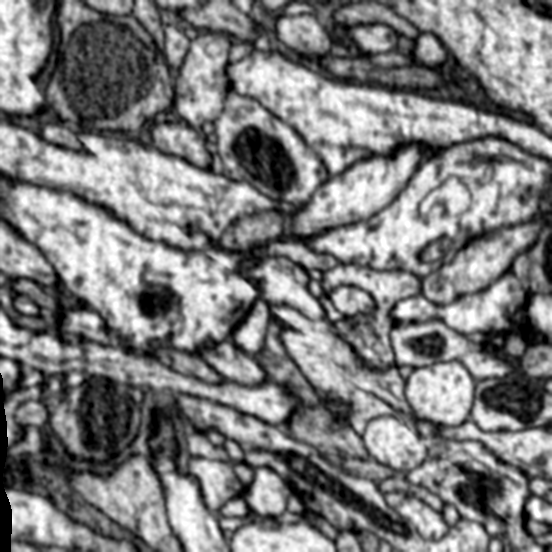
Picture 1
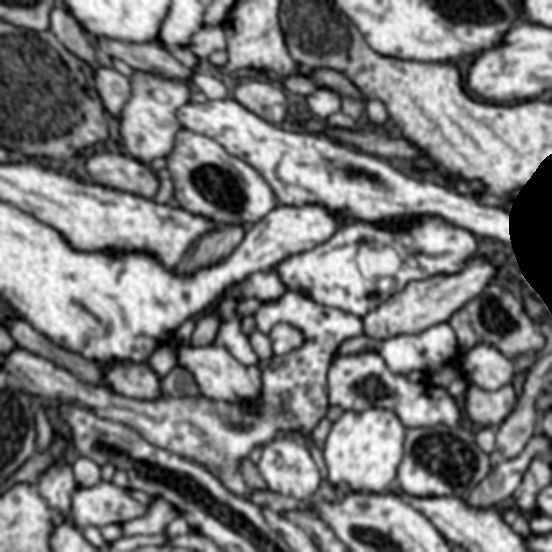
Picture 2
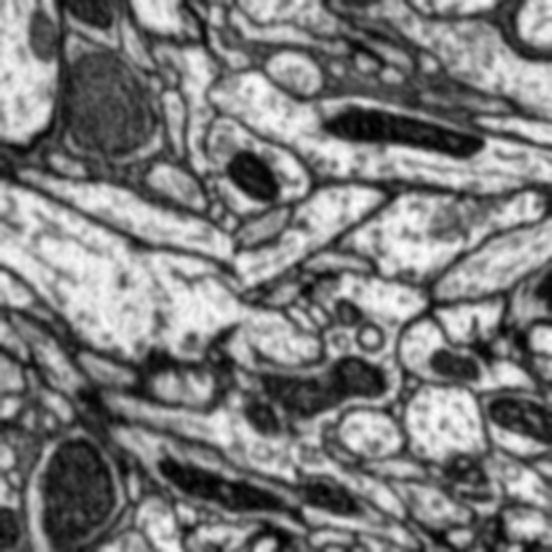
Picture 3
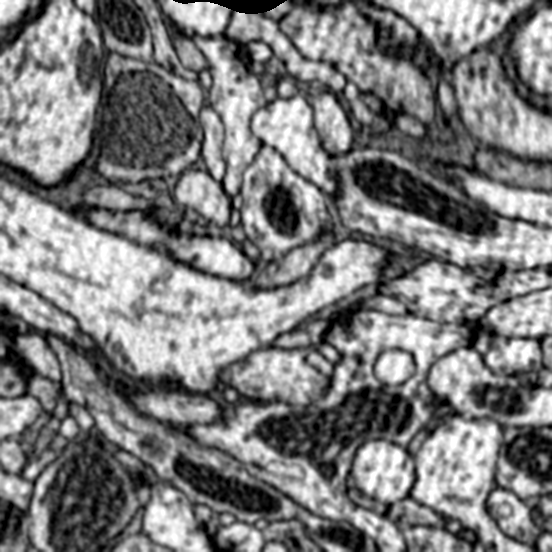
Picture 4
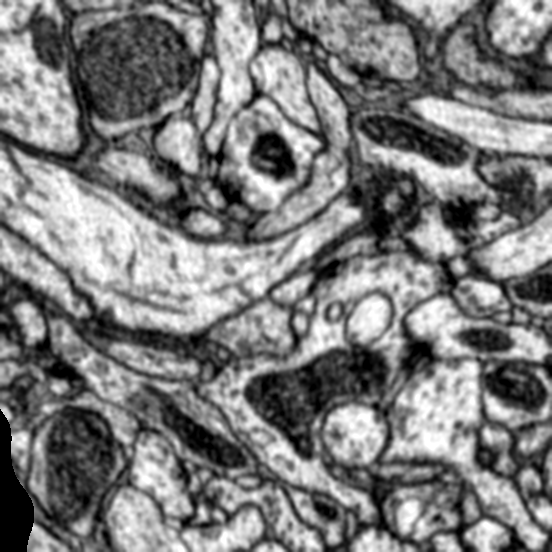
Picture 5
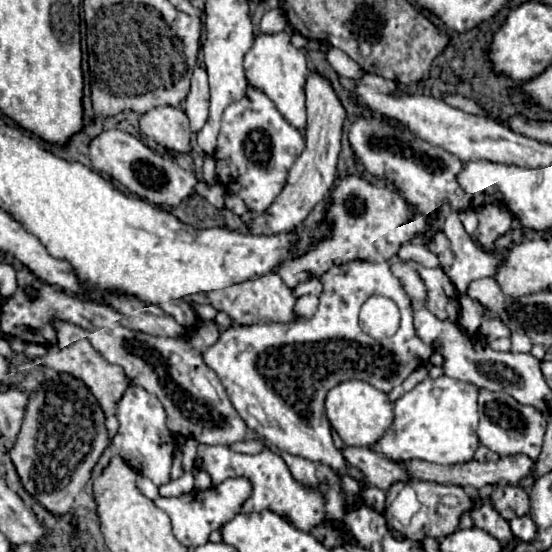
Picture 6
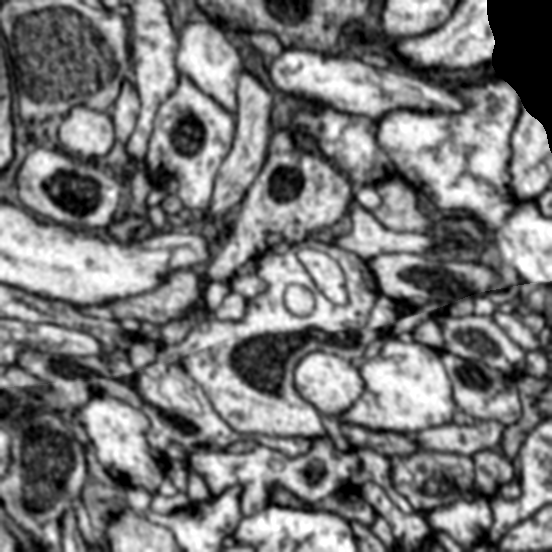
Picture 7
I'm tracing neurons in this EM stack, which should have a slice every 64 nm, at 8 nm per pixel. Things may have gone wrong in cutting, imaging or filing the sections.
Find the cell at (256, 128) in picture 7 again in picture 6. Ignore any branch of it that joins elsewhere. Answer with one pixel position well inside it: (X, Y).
(316, 169)

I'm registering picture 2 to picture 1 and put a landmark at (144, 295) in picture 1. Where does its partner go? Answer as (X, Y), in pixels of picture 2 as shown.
(70, 306)

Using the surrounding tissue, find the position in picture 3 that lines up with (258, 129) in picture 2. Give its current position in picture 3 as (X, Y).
(287, 100)

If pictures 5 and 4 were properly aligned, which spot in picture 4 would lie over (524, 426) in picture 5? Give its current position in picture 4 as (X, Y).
(536, 495)

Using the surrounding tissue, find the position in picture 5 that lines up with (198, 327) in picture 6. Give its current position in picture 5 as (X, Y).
(202, 364)

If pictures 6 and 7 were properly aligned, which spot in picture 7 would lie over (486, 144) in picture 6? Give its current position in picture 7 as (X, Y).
(410, 102)

